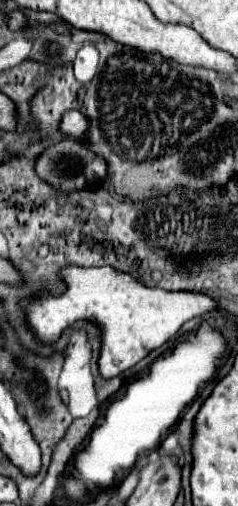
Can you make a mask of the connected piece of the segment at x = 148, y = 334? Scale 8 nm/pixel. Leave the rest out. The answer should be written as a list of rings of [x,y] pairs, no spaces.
[[[67,266],[61,270],[61,278],[67,282],[67,292],[51,296],[43,292],[37,298],[23,300],[21,306],[27,312],[27,320],[41,342],[55,342],[59,334],[77,320],[95,320],[103,332],[103,346],[99,358],[99,372],[105,378],[119,376],[123,370],[135,366],[151,350],[165,344],[177,334],[183,322],[215,310],[211,296],[203,292],[169,292],[161,288],[147,288],[133,276],[117,272],[109,266],[79,268]]]

